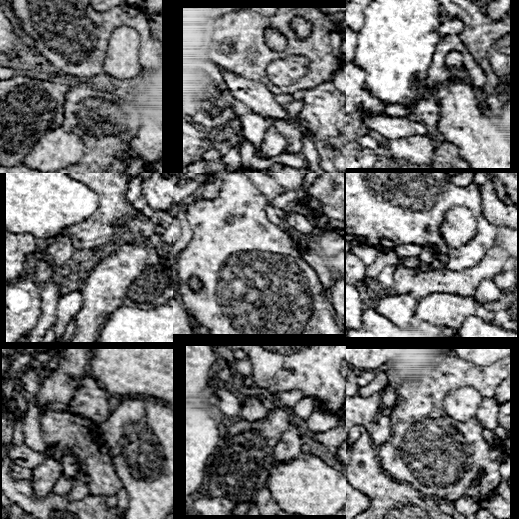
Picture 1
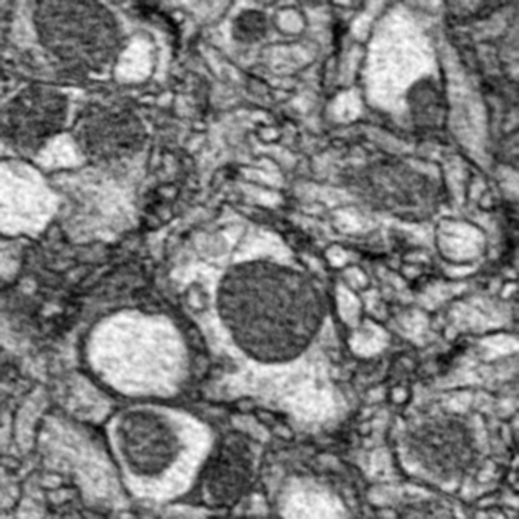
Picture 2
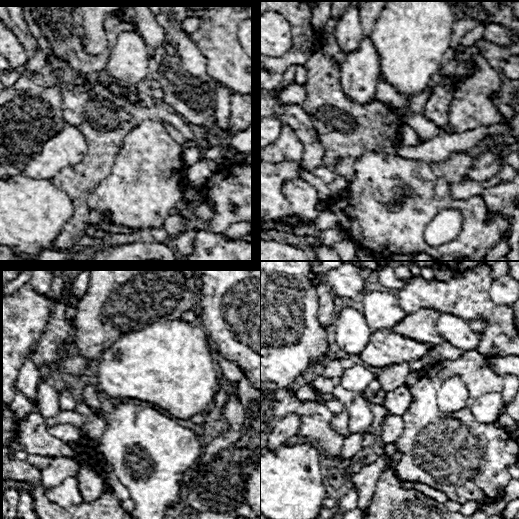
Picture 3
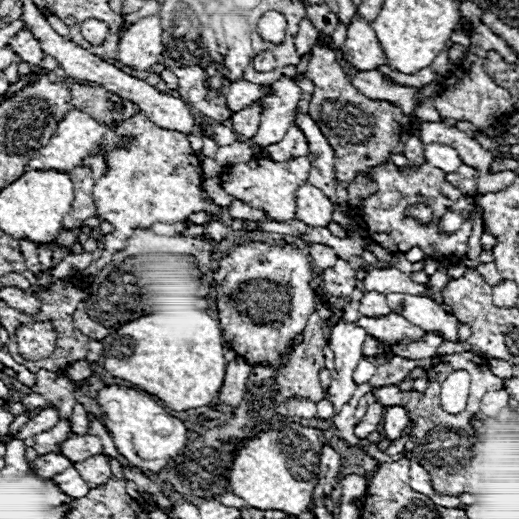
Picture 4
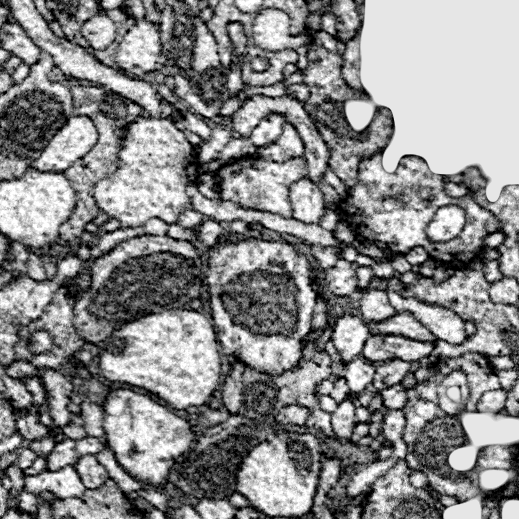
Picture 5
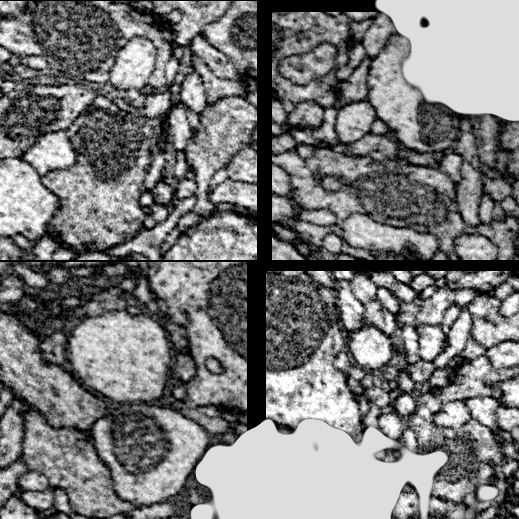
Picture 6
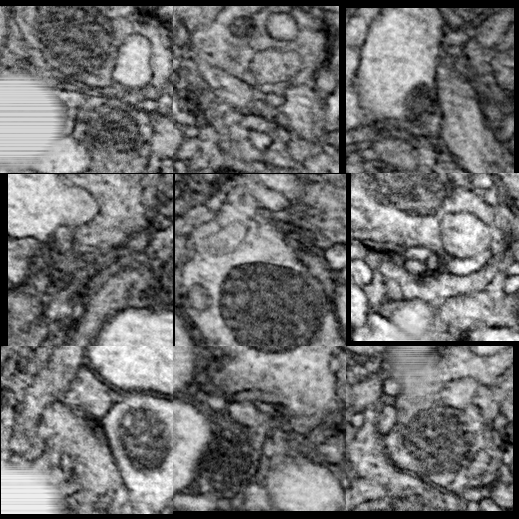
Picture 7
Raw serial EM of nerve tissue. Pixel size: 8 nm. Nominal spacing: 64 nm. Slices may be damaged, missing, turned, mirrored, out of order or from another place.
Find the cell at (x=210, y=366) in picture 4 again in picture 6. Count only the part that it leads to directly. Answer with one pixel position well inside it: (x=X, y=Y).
(x=126, y=358)

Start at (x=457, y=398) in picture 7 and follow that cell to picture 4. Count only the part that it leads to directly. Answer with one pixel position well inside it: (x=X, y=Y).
(x=494, y=402)

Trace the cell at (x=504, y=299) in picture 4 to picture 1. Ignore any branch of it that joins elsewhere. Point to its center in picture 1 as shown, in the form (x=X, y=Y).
(x=507, y=279)

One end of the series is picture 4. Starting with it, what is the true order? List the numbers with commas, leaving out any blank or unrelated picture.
4, 5, 3, 1, 7, 2, 6

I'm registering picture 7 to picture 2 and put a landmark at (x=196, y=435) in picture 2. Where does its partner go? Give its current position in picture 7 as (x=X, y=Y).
(x=196, y=426)

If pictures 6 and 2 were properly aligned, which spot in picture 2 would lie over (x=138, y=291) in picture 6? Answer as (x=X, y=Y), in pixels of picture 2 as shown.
(x=151, y=289)

